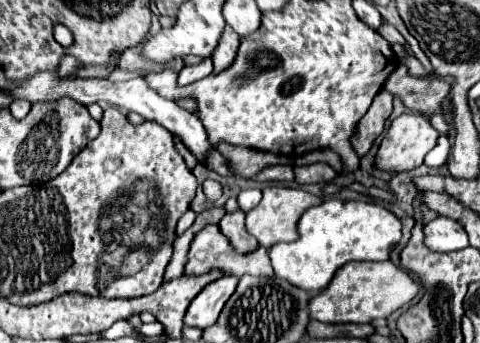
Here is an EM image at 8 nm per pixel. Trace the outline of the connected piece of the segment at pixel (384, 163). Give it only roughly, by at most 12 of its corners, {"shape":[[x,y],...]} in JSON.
{"shape":[[421,113],[393,119],[375,169],[423,165],[439,133]]}

